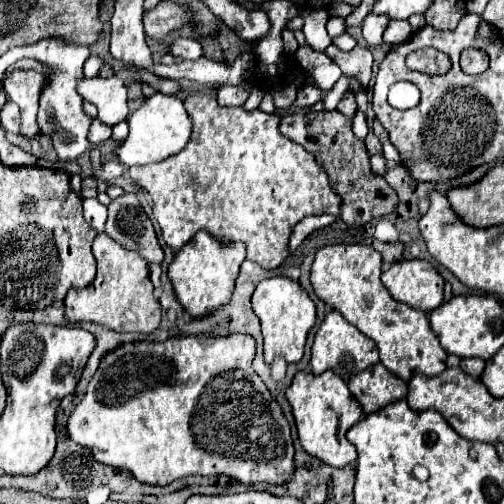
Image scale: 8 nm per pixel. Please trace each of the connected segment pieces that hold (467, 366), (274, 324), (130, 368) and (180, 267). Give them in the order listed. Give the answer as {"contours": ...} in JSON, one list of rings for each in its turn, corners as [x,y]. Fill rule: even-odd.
{"contours":[[[[474,358],[474,360],[462,360],[462,362],[460,362],[460,368],[462,368],[466,374],[470,374],[472,378],[480,378],[480,374],[482,374],[482,370],[484,370],[484,362],[478,360],[478,358]]],[[[286,276],[262,280],[252,294],[252,308],[262,322],[266,364],[272,364],[280,356],[286,362],[298,362],[304,356],[306,336],[316,322],[316,308],[306,290],[296,280],[290,280]]],[[[240,334],[230,338],[214,338],[214,336],[184,336],[184,338],[168,338],[164,342],[134,342],[124,344],[118,350],[112,350],[108,356],[102,358],[94,378],[88,384],[88,392],[82,398],[80,404],[72,410],[68,418],[66,432],[68,436],[80,444],[82,448],[92,450],[94,458],[106,466],[112,466],[116,470],[128,470],[138,482],[142,484],[154,484],[154,486],[166,486],[172,480],[180,480],[186,476],[228,476],[230,480],[242,482],[242,484],[284,484],[294,476],[294,446],[290,436],[288,420],[282,414],[280,404],[272,398],[262,378],[252,370],[252,358],[254,358],[254,338]]],[[[200,232],[198,236],[194,236],[194,240],[190,240],[190,244],[182,246],[168,268],[168,278],[172,280],[176,298],[180,300],[184,310],[192,318],[202,318],[212,314],[214,308],[218,310],[226,306],[234,292],[234,282],[238,278],[244,258],[246,258],[246,250],[242,242],[214,240],[206,232]]]]}

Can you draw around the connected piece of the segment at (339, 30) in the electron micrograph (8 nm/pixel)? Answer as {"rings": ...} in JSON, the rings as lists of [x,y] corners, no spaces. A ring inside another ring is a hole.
{"rings":[[[330,16],[328,24],[326,24],[326,30],[328,30],[328,34],[330,34],[332,38],[344,34],[344,32],[346,32],[346,28],[344,28],[344,20],[342,20],[342,18],[334,18],[334,16]]]}

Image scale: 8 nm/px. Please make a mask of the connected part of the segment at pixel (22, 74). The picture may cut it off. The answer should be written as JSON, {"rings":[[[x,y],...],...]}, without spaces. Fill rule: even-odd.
{"rings":[[[14,70],[4,80],[4,90],[12,102],[22,110],[22,134],[34,136],[38,132],[38,92],[42,90],[42,74],[34,70]]]}

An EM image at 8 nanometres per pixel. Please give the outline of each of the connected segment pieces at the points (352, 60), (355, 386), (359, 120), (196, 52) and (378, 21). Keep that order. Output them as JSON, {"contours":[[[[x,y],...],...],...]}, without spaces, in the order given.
{"contours":[[[[336,46],[326,48],[326,54],[340,66],[342,74],[356,78],[364,90],[368,90],[368,82],[372,76],[372,54],[366,46],[356,46],[350,52],[342,52]]],[[[380,362],[366,368],[358,376],[354,376],[350,382],[350,392],[360,402],[364,414],[376,412],[396,400],[406,398],[408,386],[398,376],[390,374]]],[[[358,110],[358,114],[352,120],[352,130],[354,130],[356,138],[366,140],[366,136],[368,136],[368,122],[366,122],[366,116],[360,110]]],[[[180,36],[172,42],[172,54],[182,58],[182,60],[198,60],[198,58],[204,56],[204,50],[202,50],[200,42]]],[[[368,14],[362,22],[362,36],[364,36],[364,42],[368,46],[376,46],[376,44],[382,44],[382,34],[388,26],[388,18],[386,16],[374,16],[374,14]]]]}

